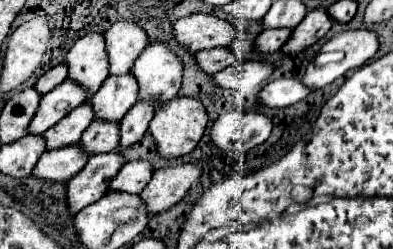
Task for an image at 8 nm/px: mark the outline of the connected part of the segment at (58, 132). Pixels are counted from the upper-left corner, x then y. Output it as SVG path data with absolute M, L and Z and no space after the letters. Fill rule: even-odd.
M81 104L77 110L69 112L61 122L57 122L57 126L49 128L43 138L45 138L45 148L47 150L57 150L57 148L65 148L71 144L77 144L81 134L85 132L85 128L93 122L93 108Z

